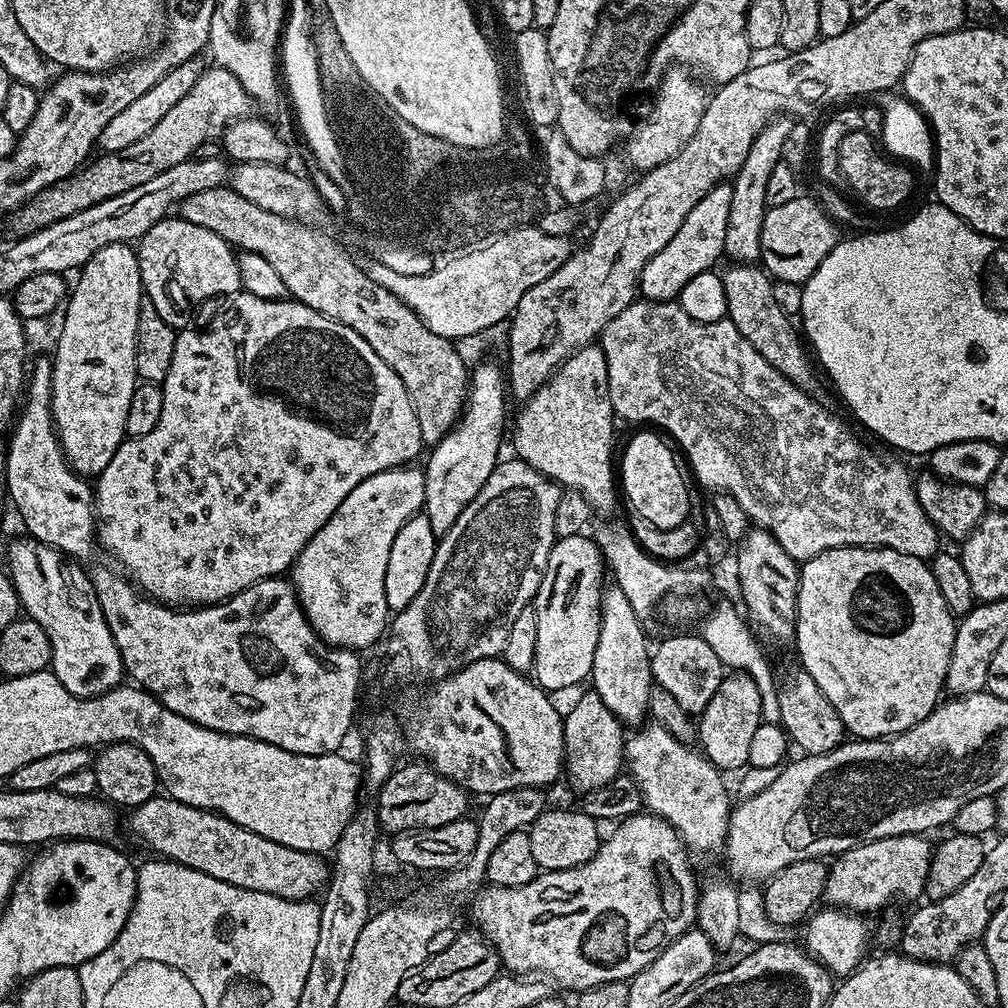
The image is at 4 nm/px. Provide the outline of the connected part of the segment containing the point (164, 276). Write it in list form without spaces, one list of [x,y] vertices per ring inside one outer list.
[[[179,218],[162,219],[146,230],[135,250],[143,295],[154,302],[154,310],[158,310],[158,314],[162,314],[172,328],[179,329],[185,323],[172,297],[172,284],[196,300],[204,300],[207,296],[231,298],[241,291],[240,261],[233,245],[225,242],[214,230],[194,226],[194,222]]]

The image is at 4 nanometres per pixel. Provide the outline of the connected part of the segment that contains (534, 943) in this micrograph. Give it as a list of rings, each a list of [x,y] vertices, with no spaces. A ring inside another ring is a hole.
[[[651,814],[629,816],[617,828],[620,829],[609,840],[607,837],[601,843],[600,848],[594,854],[594,858],[590,858],[590,862],[586,862],[582,866],[574,866],[566,870],[554,870],[553,872],[541,871],[530,882],[526,882],[526,886],[503,888],[502,886],[488,884],[481,887],[471,897],[472,920],[476,923],[473,925],[481,932],[484,939],[495,948],[496,953],[500,956],[501,965],[509,973],[536,974],[532,972],[541,972],[542,975],[549,976],[554,983],[561,984],[564,988],[573,988],[573,993],[576,994],[606,982],[618,982],[619,980],[627,982],[633,976],[638,975],[643,968],[650,966],[650,962],[654,962],[654,958],[658,958],[658,954],[662,954],[662,950],[666,950],[666,946],[670,946],[670,942],[677,940],[683,932],[689,931],[695,925],[698,883],[696,884],[696,876],[692,873],[691,866],[688,865],[690,856],[684,847],[679,832],[671,828],[662,817]],[[582,872],[618,872],[618,874],[614,874],[616,882],[612,882],[612,884],[616,884],[616,888],[622,890],[620,898],[624,898],[624,902],[628,902],[628,906],[632,906],[632,916],[640,916],[640,944],[636,946],[636,950],[626,952],[624,946],[620,946],[618,942],[614,944],[614,936],[610,940],[610,930],[618,932],[618,930],[622,930],[622,924],[620,924],[620,928],[618,928],[618,924],[614,928],[614,922],[612,922],[612,928],[610,928],[610,922],[608,922],[608,926],[604,928],[608,932],[606,948],[602,948],[604,940],[598,940],[598,946],[600,946],[598,952],[602,954],[602,962],[604,964],[614,964],[614,966],[618,966],[618,970],[592,970],[588,966],[588,962],[580,962],[578,954],[574,954],[574,952],[564,954],[562,948],[560,948],[560,952],[558,952],[558,948],[552,950],[550,948],[550,938],[540,938],[550,928],[534,928],[534,914],[544,914],[544,912],[552,914],[552,910],[562,912],[560,906],[556,906],[556,904],[566,902],[566,894],[570,892],[572,880],[586,880],[592,890],[594,890],[594,886],[604,888],[604,884],[608,884],[606,880],[610,880],[608,874],[582,874]]]

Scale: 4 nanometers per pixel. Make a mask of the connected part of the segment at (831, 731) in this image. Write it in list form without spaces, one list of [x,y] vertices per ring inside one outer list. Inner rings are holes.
[[[793,666],[788,672],[788,680],[779,681],[776,694],[778,696],[778,710],[780,724],[789,741],[801,749],[801,753],[817,756],[840,747],[846,740],[846,729],[842,718],[838,718],[838,710],[830,706],[830,698],[818,690],[818,682],[810,678],[805,668]]]

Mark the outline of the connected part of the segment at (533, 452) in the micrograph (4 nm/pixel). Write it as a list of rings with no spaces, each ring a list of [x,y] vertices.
[[[591,344],[580,348],[569,359],[563,360],[550,379],[532,397],[523,401],[521,408],[524,409],[516,416],[516,429],[510,432],[510,444],[512,440],[512,448],[516,451],[513,453],[548,479],[565,489],[577,491],[597,513],[610,511],[616,504],[616,496],[618,500],[618,484],[614,479],[612,460],[614,413],[608,389],[606,358],[600,346]]]

